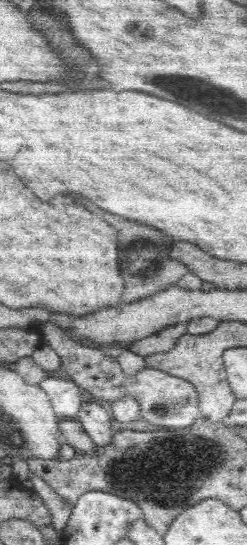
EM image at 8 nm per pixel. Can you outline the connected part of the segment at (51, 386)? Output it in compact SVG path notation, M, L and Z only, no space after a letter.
M45 377L39 386L47 393L59 418L76 418L84 401L81 400L80 386L75 381L65 380L64 377Z

